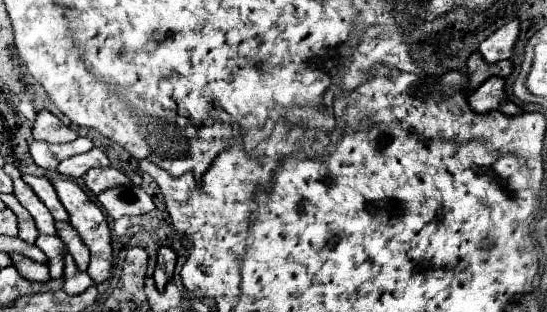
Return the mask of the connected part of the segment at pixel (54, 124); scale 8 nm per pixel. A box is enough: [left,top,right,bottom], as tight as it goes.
[33,110,77,142]

